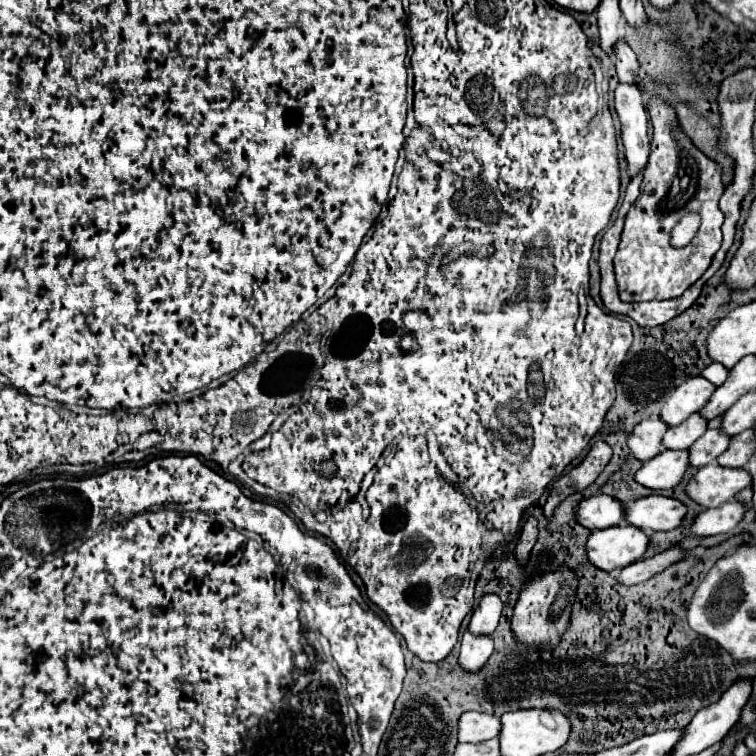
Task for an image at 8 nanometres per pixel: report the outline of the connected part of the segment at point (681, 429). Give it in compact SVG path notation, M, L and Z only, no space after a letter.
M699 414L689 416L683 424L679 426L671 426L663 440L661 446L667 450L687 450L707 428L707 420L701 420Z

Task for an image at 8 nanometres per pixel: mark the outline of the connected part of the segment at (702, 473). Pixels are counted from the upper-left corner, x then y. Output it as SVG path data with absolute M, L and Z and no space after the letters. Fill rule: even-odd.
M709 464L699 468L699 472L683 486L683 492L703 508L717 508L751 484L751 476L743 468L721 468L719 464Z

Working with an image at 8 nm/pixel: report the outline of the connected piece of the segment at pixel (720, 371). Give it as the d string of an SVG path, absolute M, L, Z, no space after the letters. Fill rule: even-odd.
M709 364L703 372L701 372L701 376L703 378L707 378L711 384L715 384L715 386L721 386L725 380L727 380L727 368L721 368L721 364Z

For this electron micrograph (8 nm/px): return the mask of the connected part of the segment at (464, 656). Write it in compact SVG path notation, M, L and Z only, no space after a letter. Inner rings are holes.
M465 632L463 640L461 640L459 664L467 672L477 672L489 660L491 652L493 652L493 638L491 636L475 636L471 632Z

